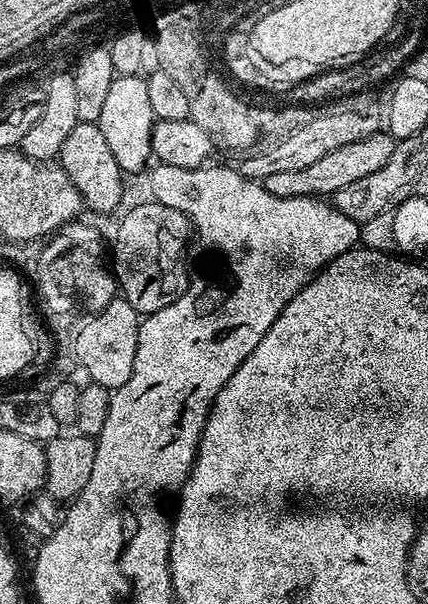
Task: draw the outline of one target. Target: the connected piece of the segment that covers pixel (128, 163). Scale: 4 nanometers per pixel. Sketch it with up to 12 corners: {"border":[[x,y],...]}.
{"border":[[115,76],[96,124],[123,174],[151,164],[147,78]]}

